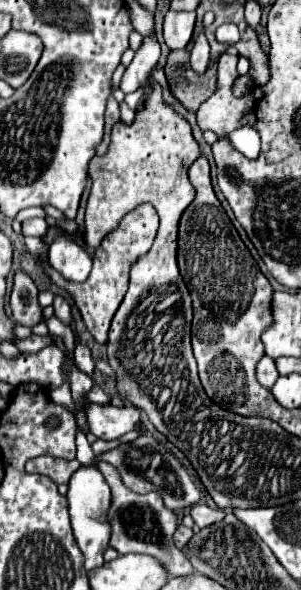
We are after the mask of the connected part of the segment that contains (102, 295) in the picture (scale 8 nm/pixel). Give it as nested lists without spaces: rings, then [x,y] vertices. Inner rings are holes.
[[[143,204],[139,208],[135,208],[131,214],[127,214],[123,220],[121,220],[121,226],[111,232],[105,240],[103,240],[103,246],[97,248],[97,254],[93,258],[93,270],[89,274],[89,278],[83,282],[83,284],[73,284],[73,282],[67,282],[65,278],[61,278],[51,266],[45,266],[45,272],[49,274],[49,278],[63,290],[67,290],[77,308],[81,310],[81,316],[85,320],[85,326],[87,330],[93,334],[93,338],[99,342],[99,344],[105,344],[107,342],[107,330],[109,330],[109,324],[113,320],[113,314],[117,312],[117,306],[121,304],[125,292],[127,292],[127,284],[129,284],[129,266],[147,252],[147,248],[151,246],[151,242],[155,240],[155,234],[157,234],[157,226],[159,226],[159,218],[157,218],[157,212],[151,204]]]

